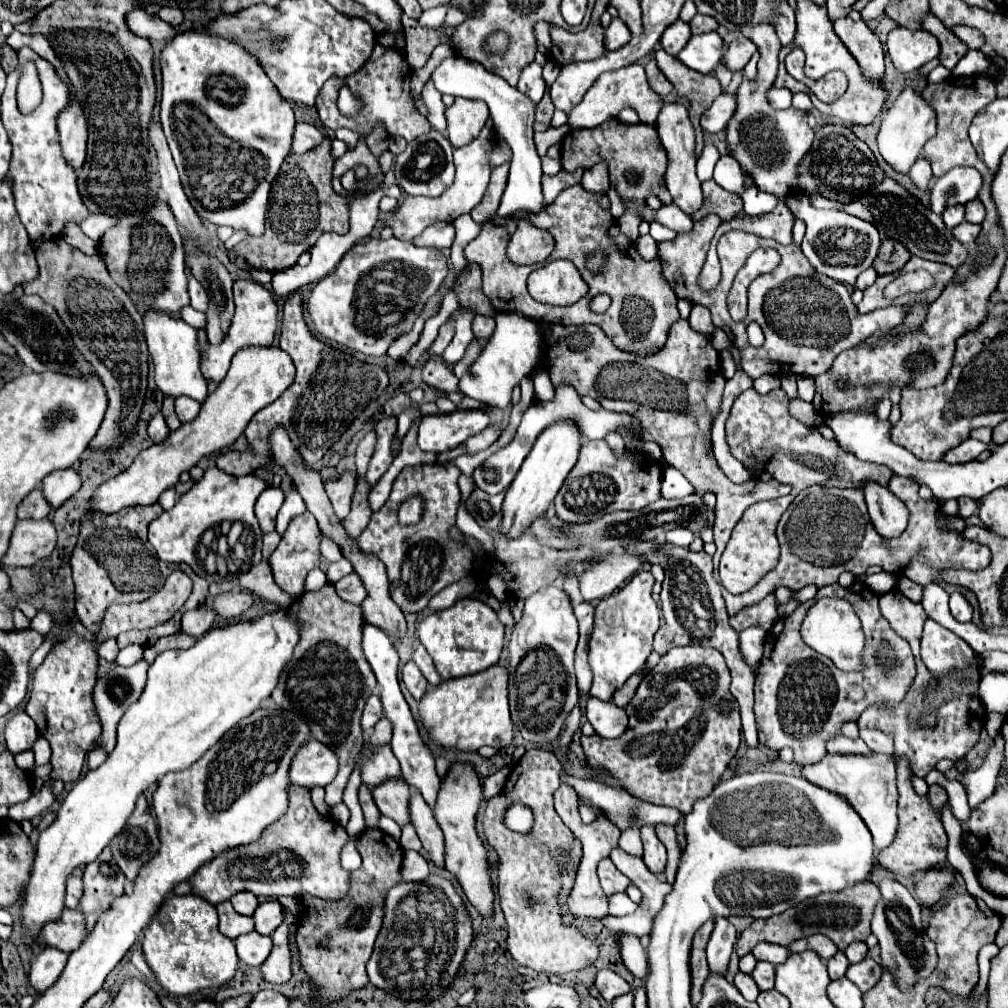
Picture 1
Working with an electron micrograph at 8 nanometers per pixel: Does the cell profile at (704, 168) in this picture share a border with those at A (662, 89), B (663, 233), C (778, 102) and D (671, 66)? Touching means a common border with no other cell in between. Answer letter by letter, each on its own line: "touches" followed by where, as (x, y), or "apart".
A: apart
B: apart
C: apart
D: touches (702, 150)

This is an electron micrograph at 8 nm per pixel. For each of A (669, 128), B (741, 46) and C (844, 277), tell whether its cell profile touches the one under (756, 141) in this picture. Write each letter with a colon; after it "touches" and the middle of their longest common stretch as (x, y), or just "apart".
A: apart
B: touches (753, 42)
C: touches (789, 193)

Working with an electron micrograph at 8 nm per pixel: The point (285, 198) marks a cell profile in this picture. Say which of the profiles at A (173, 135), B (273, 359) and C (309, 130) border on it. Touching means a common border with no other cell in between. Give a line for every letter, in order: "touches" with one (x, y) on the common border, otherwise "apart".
A: touches (269, 198)
B: apart
C: touches (309, 149)

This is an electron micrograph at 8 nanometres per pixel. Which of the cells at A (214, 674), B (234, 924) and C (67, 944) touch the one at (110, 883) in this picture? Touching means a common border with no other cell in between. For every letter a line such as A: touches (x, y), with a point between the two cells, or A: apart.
A: touches (98, 856)
B: apart
C: touches (84, 919)

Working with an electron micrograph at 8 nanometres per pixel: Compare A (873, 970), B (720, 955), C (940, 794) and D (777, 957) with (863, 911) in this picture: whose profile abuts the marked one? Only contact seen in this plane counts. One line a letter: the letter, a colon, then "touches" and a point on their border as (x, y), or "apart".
A: apart
B: touches (735, 944)
C: apart
D: touches (769, 942)

